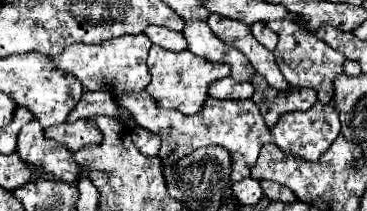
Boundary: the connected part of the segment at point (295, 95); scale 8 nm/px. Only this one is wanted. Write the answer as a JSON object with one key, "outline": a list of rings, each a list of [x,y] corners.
{"outline":[[[254,73],[250,83],[254,85],[254,101],[260,107],[260,113],[268,127],[272,127],[278,117],[286,111],[308,111],[316,101],[314,89],[298,89],[298,87],[286,87],[282,91],[270,87],[266,79],[260,73]]]}

